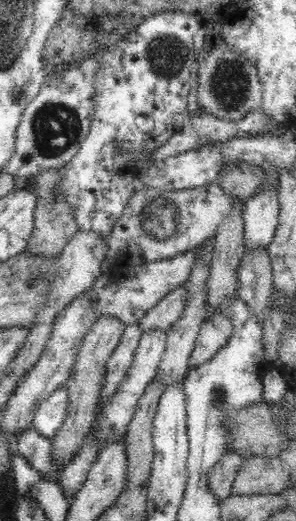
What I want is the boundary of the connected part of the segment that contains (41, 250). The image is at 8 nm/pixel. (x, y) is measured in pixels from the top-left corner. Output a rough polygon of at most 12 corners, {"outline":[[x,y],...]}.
{"outline":[[63,168],[25,185],[36,194],[30,254],[60,257],[78,231],[60,192]]}

